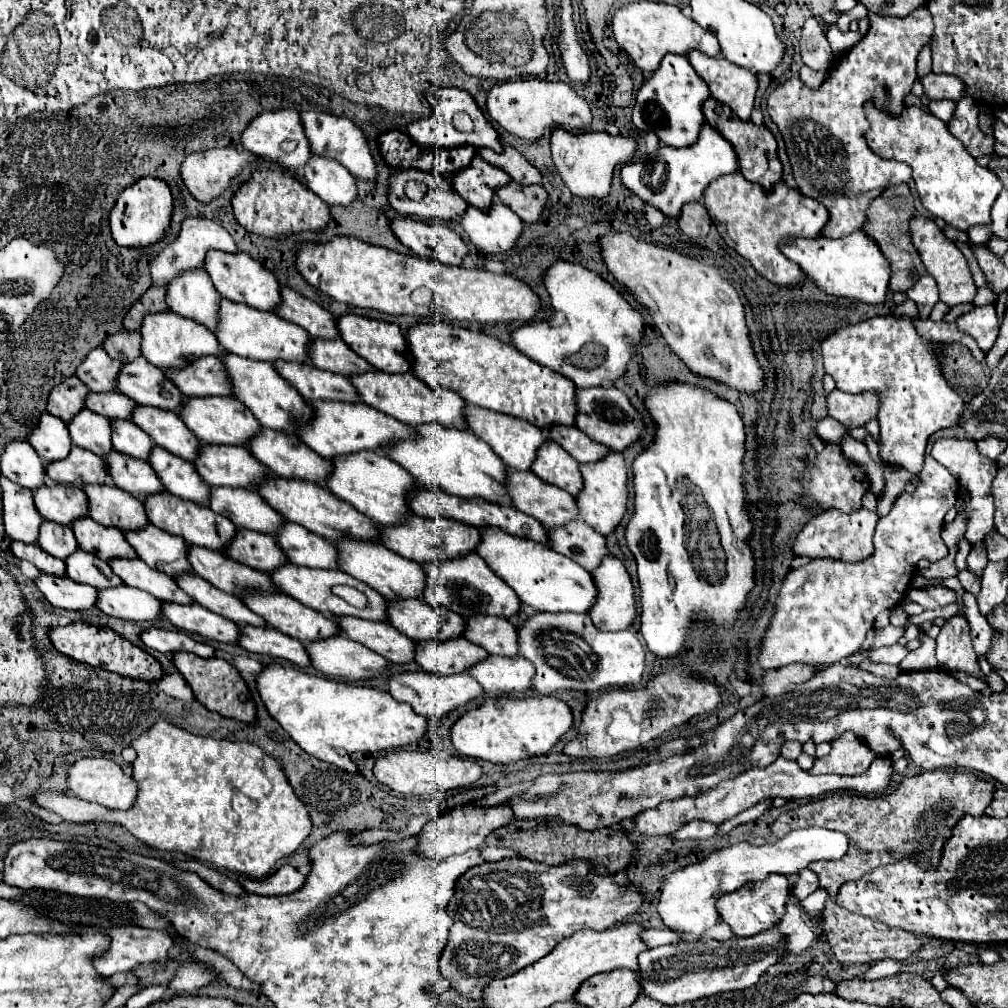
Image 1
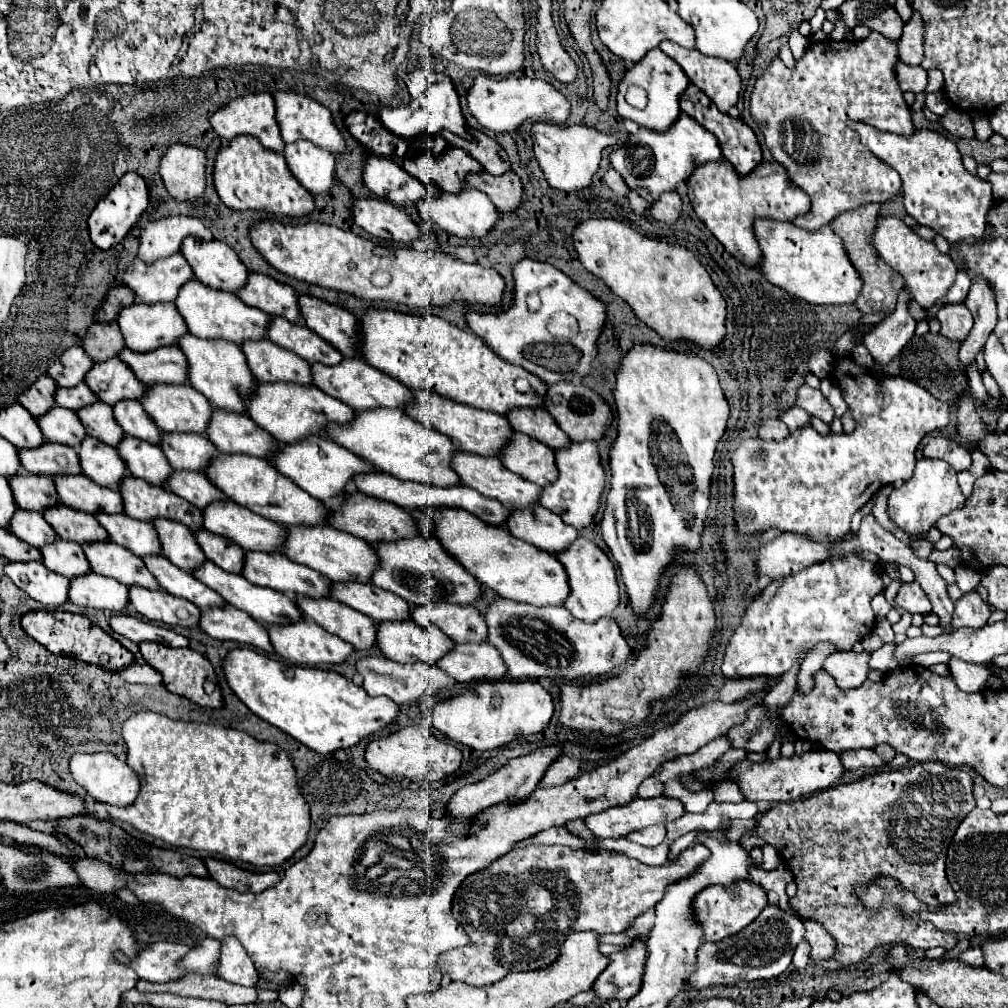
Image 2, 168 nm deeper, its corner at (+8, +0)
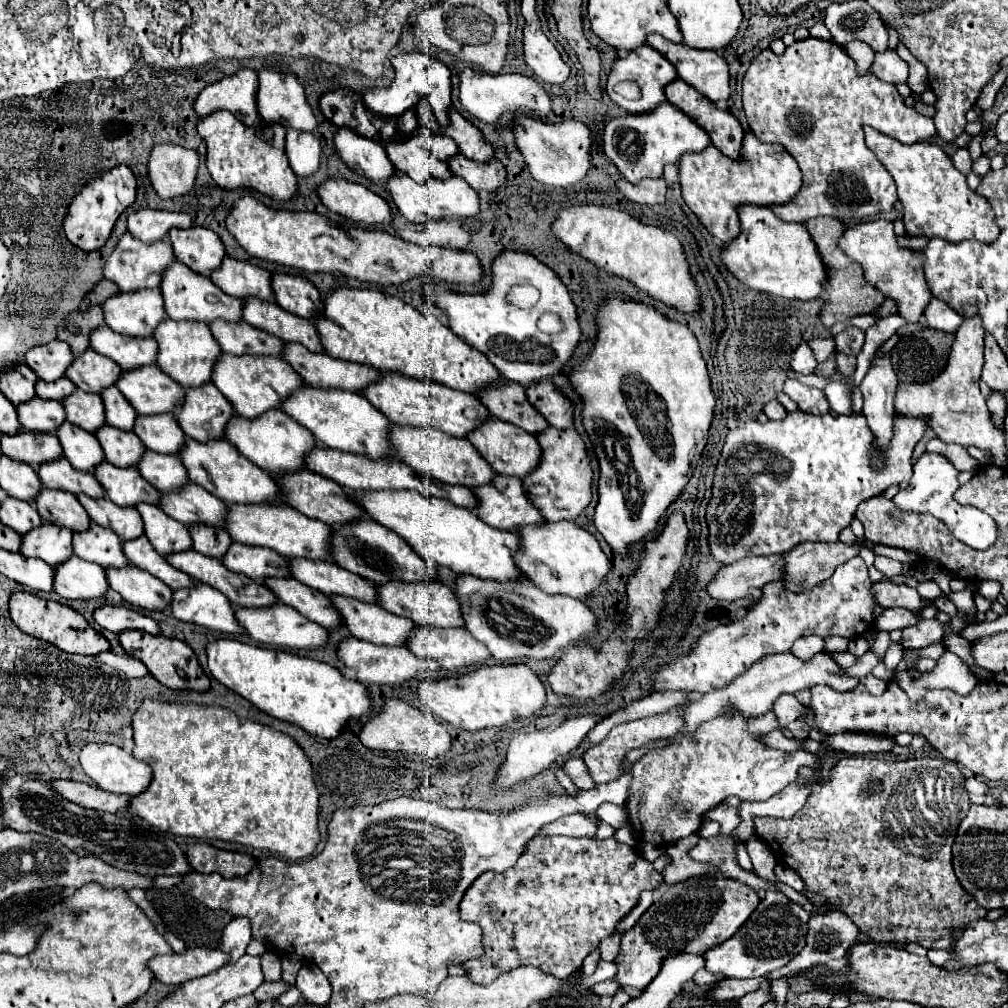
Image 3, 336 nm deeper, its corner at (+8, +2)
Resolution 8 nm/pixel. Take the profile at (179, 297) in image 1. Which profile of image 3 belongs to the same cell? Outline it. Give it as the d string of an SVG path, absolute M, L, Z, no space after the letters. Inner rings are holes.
M125 232L119 238L119 244L111 252L111 256L107 258L105 268L103 268L103 276L107 280L115 282L119 292L135 292L135 290L141 290L141 288L157 288L163 268L167 268L167 264L171 264L173 260L175 260L175 256L171 252L171 242L167 238L155 240L155 242L141 242L133 234Z

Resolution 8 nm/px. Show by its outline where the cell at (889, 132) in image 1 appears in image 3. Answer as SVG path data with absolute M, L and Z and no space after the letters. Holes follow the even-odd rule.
M865 126L865 142L897 184L907 236L939 236L947 242L979 240L985 244L999 236L999 226L991 206L969 190L965 176L955 170L951 158L937 144L915 142L905 146L869 126Z

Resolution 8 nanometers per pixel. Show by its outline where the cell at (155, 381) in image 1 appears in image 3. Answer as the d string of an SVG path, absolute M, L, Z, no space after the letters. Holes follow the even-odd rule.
M87 348L81 356L77 356L65 372L65 376L77 388L85 392L95 392L95 394L111 386L119 374L121 374L121 368L115 362L107 360L107 356L99 356L91 348Z

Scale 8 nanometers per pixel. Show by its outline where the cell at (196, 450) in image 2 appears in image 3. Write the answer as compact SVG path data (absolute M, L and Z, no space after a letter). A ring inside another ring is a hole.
M155 414L155 416L137 416L133 432L145 444L145 448L159 454L179 454L179 448L185 444L185 434L179 428L173 414Z

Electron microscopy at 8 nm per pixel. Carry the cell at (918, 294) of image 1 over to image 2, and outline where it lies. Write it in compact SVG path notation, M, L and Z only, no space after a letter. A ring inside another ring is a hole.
M901 288L895 312L889 314L883 322L879 322L869 334L865 334L863 344L877 362L891 362L891 358L895 358L901 348L913 338L917 320L909 314L911 300L911 292L907 288Z

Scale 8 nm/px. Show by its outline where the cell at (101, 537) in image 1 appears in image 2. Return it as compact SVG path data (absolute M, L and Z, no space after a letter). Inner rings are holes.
M59 504L55 506L55 510L47 510L47 514L43 516L55 528L61 540L69 540L77 544L109 542L107 530L103 530L103 526L91 514L79 514L79 510L71 510Z

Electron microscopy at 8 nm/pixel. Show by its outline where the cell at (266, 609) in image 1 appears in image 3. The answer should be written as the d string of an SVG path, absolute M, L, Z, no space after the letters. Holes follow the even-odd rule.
M183 550L183 552L175 552L175 554L165 554L165 560L167 560L171 566L175 566L177 570L189 574L191 578L203 580L203 582L211 584L215 590L223 592L235 606L259 608L259 606L271 606L271 604L277 600L277 598L273 596L273 592L271 592L269 588L265 588L261 582L255 582L255 580L251 580L249 576L239 576L239 574L227 570L221 560L203 556L203 554L195 552L195 550Z

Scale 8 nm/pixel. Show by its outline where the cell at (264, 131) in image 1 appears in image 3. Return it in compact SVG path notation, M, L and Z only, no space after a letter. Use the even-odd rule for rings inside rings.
M249 68L237 70L233 76L225 76L215 84L207 84L203 92L195 98L193 108L199 116L207 116L215 112L215 108L223 108L233 112L243 124L257 126L259 114L255 108L255 92L257 92L257 72Z

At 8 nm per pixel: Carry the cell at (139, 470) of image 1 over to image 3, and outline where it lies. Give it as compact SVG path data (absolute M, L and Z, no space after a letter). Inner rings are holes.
M63 422L57 430L55 436L61 442L63 456L77 468L85 472L93 472L95 464L103 462L103 450L99 448L99 442L91 432L83 432L83 428L75 428L71 422Z

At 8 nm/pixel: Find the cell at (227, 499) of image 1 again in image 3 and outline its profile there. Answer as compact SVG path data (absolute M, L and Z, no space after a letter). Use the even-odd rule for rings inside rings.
M145 450L145 454L137 464L137 470L149 484L153 484L161 492L179 490L185 484L189 484L183 462L175 454L169 456L169 454Z

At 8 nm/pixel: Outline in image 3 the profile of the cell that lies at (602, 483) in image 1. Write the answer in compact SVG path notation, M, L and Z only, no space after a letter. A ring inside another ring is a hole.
M547 426L545 430L535 434L539 446L541 446L541 460L535 468L535 472L529 472L523 478L523 484L545 484L549 488L547 496L531 498L531 504L541 512L541 516L549 522L559 520L575 520L583 508L591 502L591 482L593 472L589 468L589 458L585 452L585 444L581 436L575 432L575 428L553 428Z

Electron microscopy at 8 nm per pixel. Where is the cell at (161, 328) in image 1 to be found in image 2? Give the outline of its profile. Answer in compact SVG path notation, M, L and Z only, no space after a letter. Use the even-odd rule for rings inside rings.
M167 302L155 304L155 306L133 304L129 308L123 308L119 318L117 318L117 324L123 332L127 348L133 352L153 352L153 350L163 348L163 346L177 346L177 342L185 334L189 334L185 318L179 314L175 304L167 304Z

